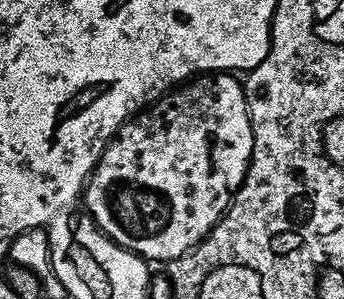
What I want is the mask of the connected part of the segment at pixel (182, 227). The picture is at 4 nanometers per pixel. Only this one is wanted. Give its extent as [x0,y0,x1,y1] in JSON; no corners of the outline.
[81,73,252,262]

